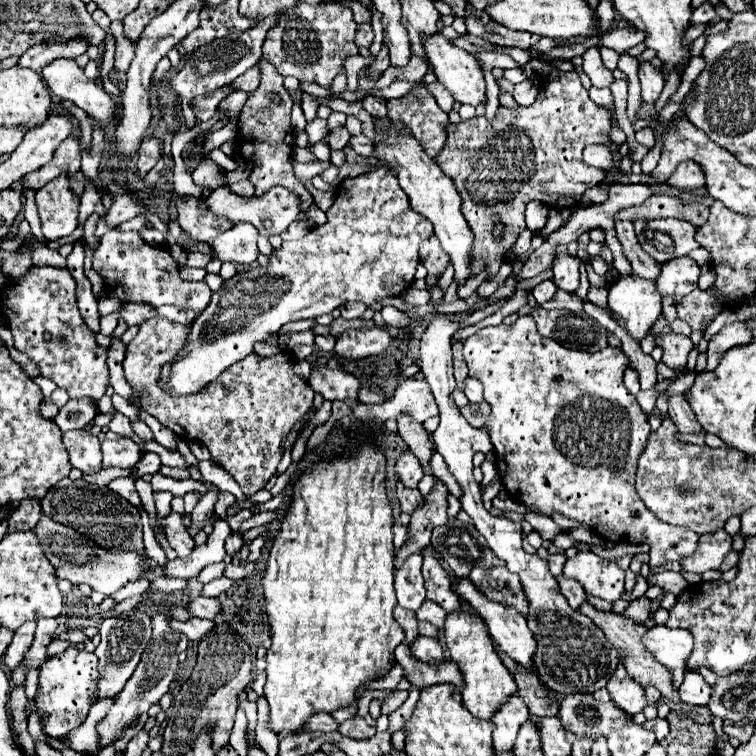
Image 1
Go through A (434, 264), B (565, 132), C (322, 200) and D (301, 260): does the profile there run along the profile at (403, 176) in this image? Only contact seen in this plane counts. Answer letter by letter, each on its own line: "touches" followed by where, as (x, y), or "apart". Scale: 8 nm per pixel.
A: touches (442, 248)
B: touches (461, 212)
C: apart
D: touches (410, 203)

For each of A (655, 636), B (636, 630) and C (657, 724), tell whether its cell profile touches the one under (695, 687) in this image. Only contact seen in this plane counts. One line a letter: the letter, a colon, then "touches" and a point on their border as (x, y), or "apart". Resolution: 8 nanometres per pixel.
A: touches (681, 681)
B: touches (688, 703)
C: apart

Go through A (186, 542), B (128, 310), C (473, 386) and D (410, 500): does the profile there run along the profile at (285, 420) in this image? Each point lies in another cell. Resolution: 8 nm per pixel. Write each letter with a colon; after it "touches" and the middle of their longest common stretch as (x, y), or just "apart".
A: apart
B: touches (147, 318)
C: apart
D: apart

